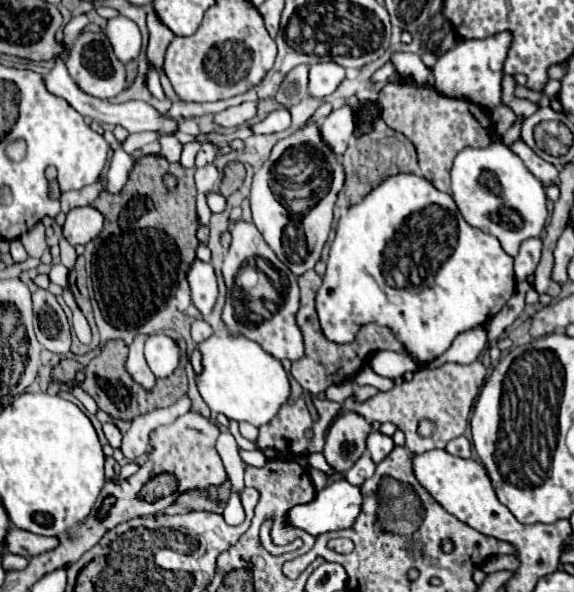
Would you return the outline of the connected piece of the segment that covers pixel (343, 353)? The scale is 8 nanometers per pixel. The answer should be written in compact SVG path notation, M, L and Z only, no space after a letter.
M306 271L304 275L298 277L300 283L300 311L296 315L298 325L302 329L304 335L304 345L306 345L306 353L302 359L292 363L292 377L308 391L308 393L322 393L328 389L328 385L334 383L342 383L348 381L348 377L354 377L360 367L368 361L368 357L378 351L378 349L392 349L392 351L402 351L406 353L406 349L402 347L402 343L390 333L390 329L380 327L376 323L372 325L364 325L360 327L360 333L356 333L356 341L348 343L348 345L336 345L334 341L328 341L320 329L320 321L316 317L316 291L322 285L322 279L314 273L314 271Z

